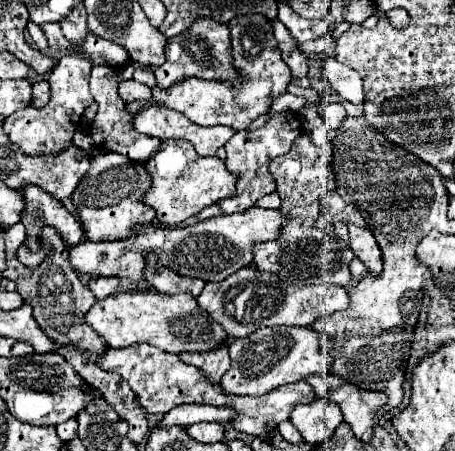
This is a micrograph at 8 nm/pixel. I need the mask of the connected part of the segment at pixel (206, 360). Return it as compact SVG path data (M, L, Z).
M219 345L219 349L211 349L211 353L181 353L179 357L181 361L199 367L211 381L219 381L231 365L227 345Z

